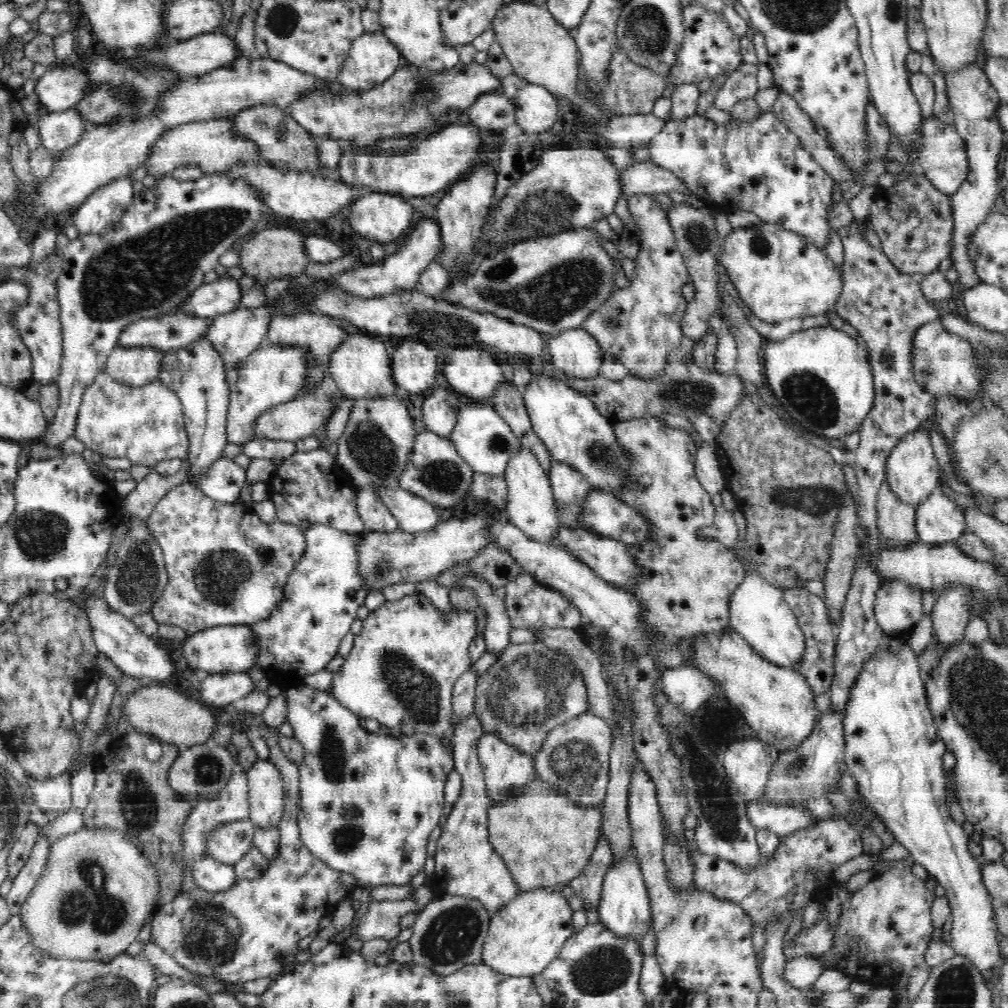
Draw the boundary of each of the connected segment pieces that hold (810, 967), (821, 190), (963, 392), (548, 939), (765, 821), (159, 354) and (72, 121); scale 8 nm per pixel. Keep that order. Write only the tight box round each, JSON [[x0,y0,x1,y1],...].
[[783,957,824,989],[649,112,835,248],[911,320,982,403],[481,887,573,977],[747,799,814,836],[105,347,164,386],[36,108,86,160]]

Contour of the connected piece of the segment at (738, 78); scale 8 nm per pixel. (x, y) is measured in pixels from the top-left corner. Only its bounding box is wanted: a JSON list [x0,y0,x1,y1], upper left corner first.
[714,61,759,112]

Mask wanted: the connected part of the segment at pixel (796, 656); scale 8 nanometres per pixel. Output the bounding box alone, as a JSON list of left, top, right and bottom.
[730,570,806,672]

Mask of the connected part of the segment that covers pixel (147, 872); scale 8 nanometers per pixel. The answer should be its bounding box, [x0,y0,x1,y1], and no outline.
[19,826,162,961]

